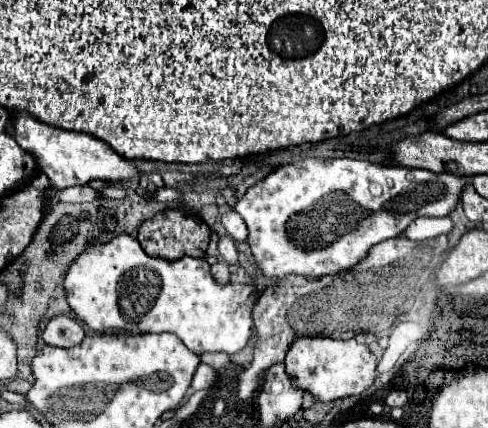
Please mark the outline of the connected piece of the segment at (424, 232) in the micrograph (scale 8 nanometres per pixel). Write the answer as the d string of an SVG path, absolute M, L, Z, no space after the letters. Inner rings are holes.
M419 217L415 219L407 231L403 233L407 239L431 239L431 237L437 237L437 235L443 235L443 233L449 233L453 227L451 219L449 217L431 217L431 219L425 219L425 217Z

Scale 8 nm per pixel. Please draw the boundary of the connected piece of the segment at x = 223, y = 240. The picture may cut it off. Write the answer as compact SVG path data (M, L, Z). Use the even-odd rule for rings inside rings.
M219 237L219 253L229 265L237 265L239 263L237 249L235 249L235 243L233 243L231 237Z

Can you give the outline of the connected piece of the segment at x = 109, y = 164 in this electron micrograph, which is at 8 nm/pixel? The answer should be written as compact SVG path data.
M27 113L17 115L15 139L25 151L35 155L43 173L59 189L73 187L73 185L85 185L93 179L115 183L115 181L121 181L121 179L131 179L135 175L141 175L141 171L137 169L137 165L133 161L115 153L105 141L101 141L93 135L87 135L87 133L75 133L75 131L65 131L65 129L51 127L47 123L37 121L35 117L31 117Z

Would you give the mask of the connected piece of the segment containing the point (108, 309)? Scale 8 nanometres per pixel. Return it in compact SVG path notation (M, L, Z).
M119 235L109 243L89 247L71 263L65 275L67 303L75 311L77 319L83 321L95 333L175 333L185 347L193 353L203 355L209 351L239 353L253 337L253 307L259 299L255 285L245 283L219 283L211 275L211 267L203 257L183 257L179 261L165 261L151 257L143 251L137 239Z

